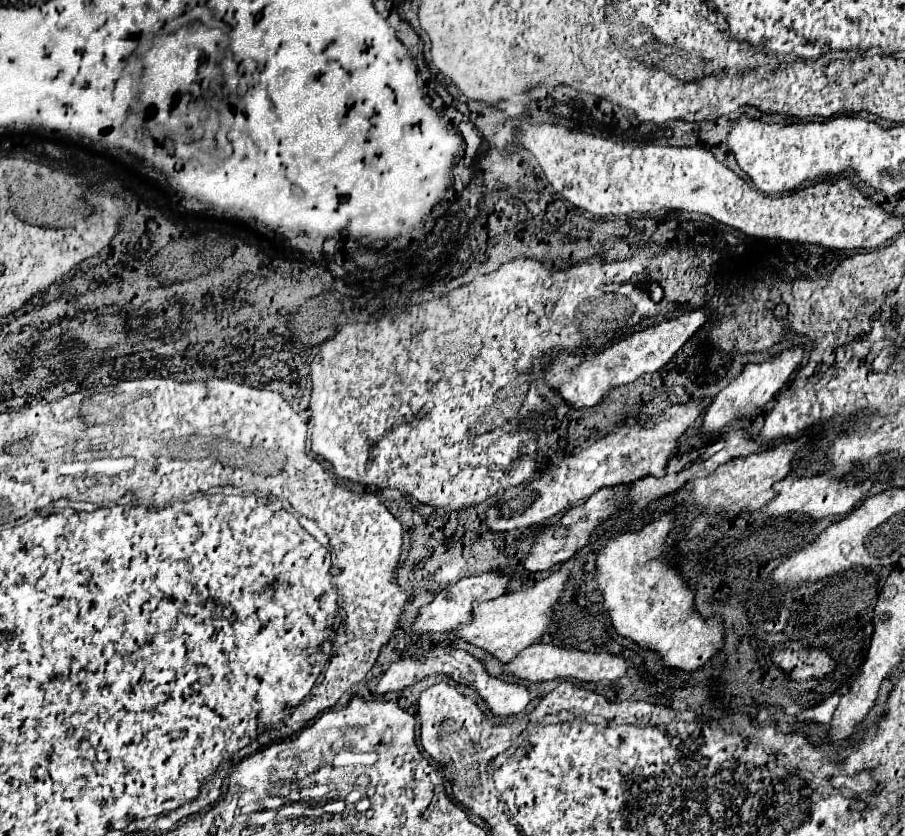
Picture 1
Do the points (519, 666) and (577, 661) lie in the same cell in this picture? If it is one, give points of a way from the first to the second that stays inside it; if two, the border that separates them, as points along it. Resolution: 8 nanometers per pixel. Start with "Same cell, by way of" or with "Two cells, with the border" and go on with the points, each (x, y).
Same cell, by way of (521, 671)

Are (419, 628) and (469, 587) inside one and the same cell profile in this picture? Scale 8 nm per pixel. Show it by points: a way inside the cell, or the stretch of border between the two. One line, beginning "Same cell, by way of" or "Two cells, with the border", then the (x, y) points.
Same cell, by way of (442, 620)

